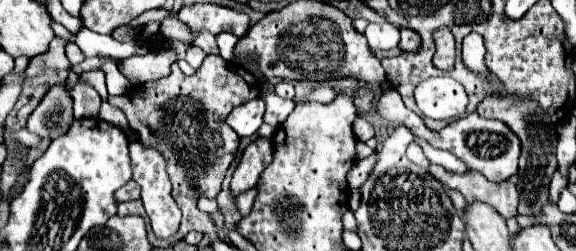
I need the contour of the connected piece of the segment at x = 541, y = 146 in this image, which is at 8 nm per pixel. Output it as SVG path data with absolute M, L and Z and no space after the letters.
M496 96L496 98L486 98L478 106L478 114L482 118L496 118L502 120L504 124L510 124L510 128L520 136L522 142L522 156L520 156L520 172L516 186L520 190L520 204L518 204L518 214L540 214L540 210L548 204L548 186L552 180L554 170L558 168L556 164L556 126L550 122L550 118L534 104L534 102L516 102L508 96Z

